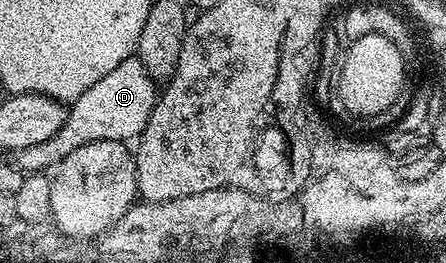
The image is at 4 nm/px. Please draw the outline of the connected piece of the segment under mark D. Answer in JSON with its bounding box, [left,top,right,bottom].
[17,57,157,173]

